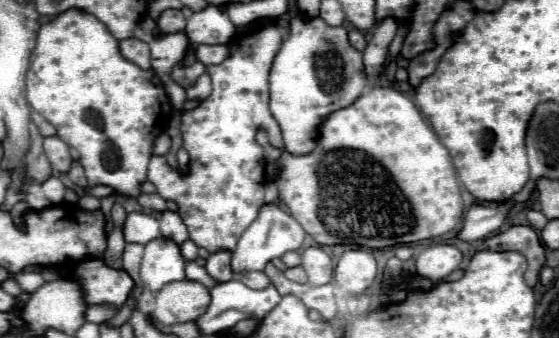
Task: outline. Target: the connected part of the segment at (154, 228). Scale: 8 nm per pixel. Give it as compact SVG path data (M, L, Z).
M130 213L122 225L126 243L146 245L152 239L160 237L160 223L148 213Z

